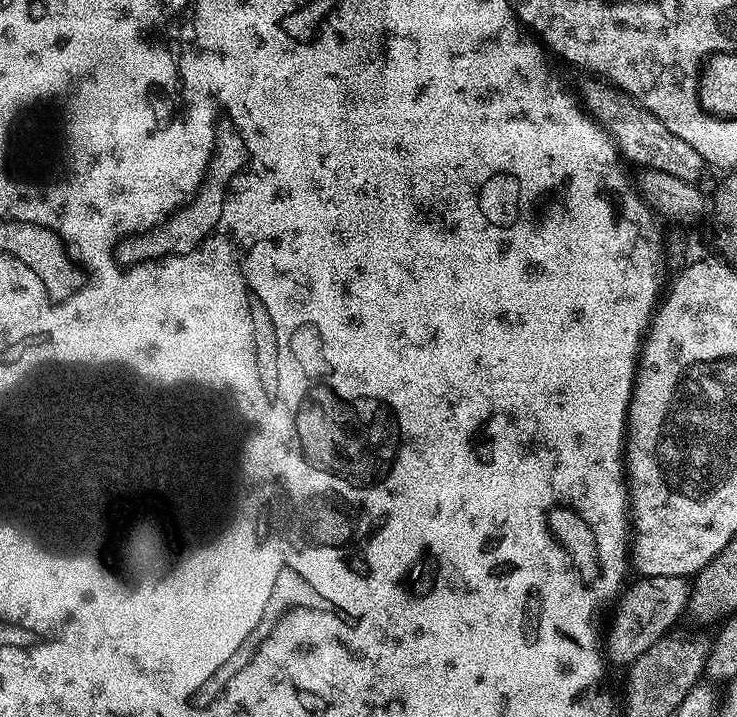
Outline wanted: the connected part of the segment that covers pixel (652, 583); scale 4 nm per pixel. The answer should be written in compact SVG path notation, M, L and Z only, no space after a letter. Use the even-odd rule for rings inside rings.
M645 576L636 578L619 593L612 612L612 629L608 632L606 656L621 666L633 664L654 642L673 631L672 628L688 611L690 584L682 576Z

